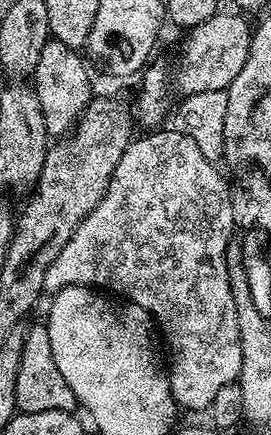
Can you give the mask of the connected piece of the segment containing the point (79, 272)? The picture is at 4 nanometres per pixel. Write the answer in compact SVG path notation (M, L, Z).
M175 127L157 128L155 131L148 131L145 137L137 136L128 144L126 151L122 155L122 159L118 159L118 167L114 167L112 178L108 184L108 189L104 192L104 197L94 207L94 211L90 211L90 215L86 215L86 219L82 219L82 223L74 231L74 235L70 235L70 243L66 243L66 247L62 247L62 251L58 251L58 255L54 259L54 263L50 263L50 267L46 267L46 283L44 284L45 290L49 294L55 295L58 291L62 291L71 285L87 285L97 291L107 291L109 294L115 295L117 298L125 301L133 301L138 307L145 309L152 317L155 328L158 330L159 336L168 344L168 353L166 349L166 357L172 360L172 366L167 366L166 372L168 374L168 382L170 383L170 391L174 395L177 406L181 410L184 409L204 409L204 411L211 410L214 403L214 395L218 395L218 391L222 391L222 387L227 385L235 385L239 382L240 372L242 371L242 338L238 335L238 311L234 311L234 295L230 295L230 275L228 274L228 264L226 263L226 247L234 239L232 229L237 228L236 216L234 215L234 207L232 206L232 189L228 181L222 174L216 170L217 166L210 159L206 159L206 155L202 155L202 151L198 151L198 143L194 143L194 139L190 139L184 133L179 133Z

